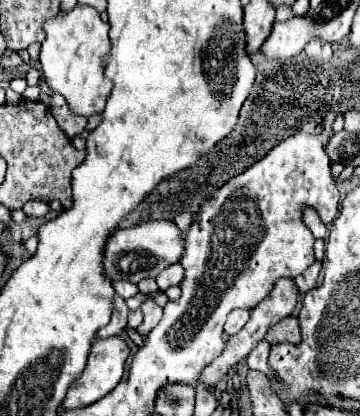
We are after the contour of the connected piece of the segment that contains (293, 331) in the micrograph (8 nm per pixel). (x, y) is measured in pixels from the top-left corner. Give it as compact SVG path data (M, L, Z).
M289 315L289 317L281 319L277 327L271 327L271 329L267 331L265 339L267 339L271 345L281 343L281 341L293 343L293 345L301 343L301 331L299 331L299 321L297 321L297 317Z

